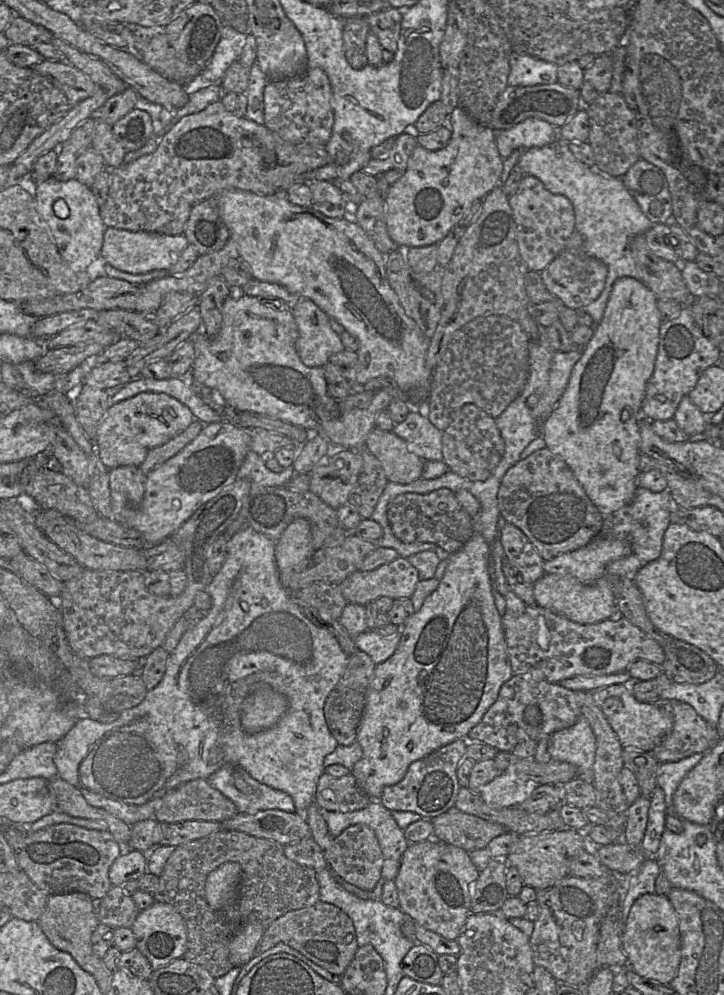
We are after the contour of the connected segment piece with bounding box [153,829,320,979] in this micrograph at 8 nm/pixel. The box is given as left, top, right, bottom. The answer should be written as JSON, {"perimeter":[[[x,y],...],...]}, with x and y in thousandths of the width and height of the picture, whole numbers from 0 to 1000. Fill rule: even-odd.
{"perimeter":[[[308,833],[244,850],[229,866],[220,881],[220,890],[211,898],[214,907],[240,911],[254,923],[258,955],[253,963],[282,972],[297,984],[312,980],[323,972],[316,950],[331,929],[343,923],[356,923],[367,934],[399,916],[434,910],[441,906],[441,901],[436,875],[398,863],[390,848]],[[311,866],[331,868],[333,886],[322,910],[297,916],[285,906],[283,887],[287,878]]]}

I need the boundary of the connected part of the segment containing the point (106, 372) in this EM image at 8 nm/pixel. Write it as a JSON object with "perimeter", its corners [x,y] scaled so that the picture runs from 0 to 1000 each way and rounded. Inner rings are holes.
{"perimeter":[[[148,363],[130,367],[116,379],[115,386],[146,392],[152,389],[170,389],[181,382],[173,363]]]}

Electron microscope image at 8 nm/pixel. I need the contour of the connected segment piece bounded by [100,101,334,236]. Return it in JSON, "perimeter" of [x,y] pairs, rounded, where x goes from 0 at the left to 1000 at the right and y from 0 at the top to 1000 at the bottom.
{"perimeter":[[[300,102],[273,114],[251,118],[236,131],[229,133],[218,141],[217,149],[211,154],[195,157],[184,163],[169,165],[162,169],[152,170],[149,198],[144,206],[138,207],[138,216],[148,229],[156,228],[185,233],[202,232],[233,237],[250,236],[254,233],[256,225],[265,209],[275,203],[286,200],[297,200],[297,198],[305,193],[320,190],[344,192],[355,196],[377,196],[384,193],[387,189],[396,189],[407,180],[423,177],[438,169],[446,168],[457,163],[461,163],[461,161],[459,161],[459,158],[454,157],[448,147],[395,143],[377,135],[367,127],[355,125],[354,123],[337,118],[329,119],[323,117],[309,109],[304,102]]]}

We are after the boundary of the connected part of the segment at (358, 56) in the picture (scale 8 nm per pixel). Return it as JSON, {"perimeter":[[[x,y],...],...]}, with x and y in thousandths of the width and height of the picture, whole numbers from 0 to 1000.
{"perimeter":[[[504,17],[475,19],[474,49],[477,57],[488,69],[496,70],[508,64],[506,39],[511,31]]]}

